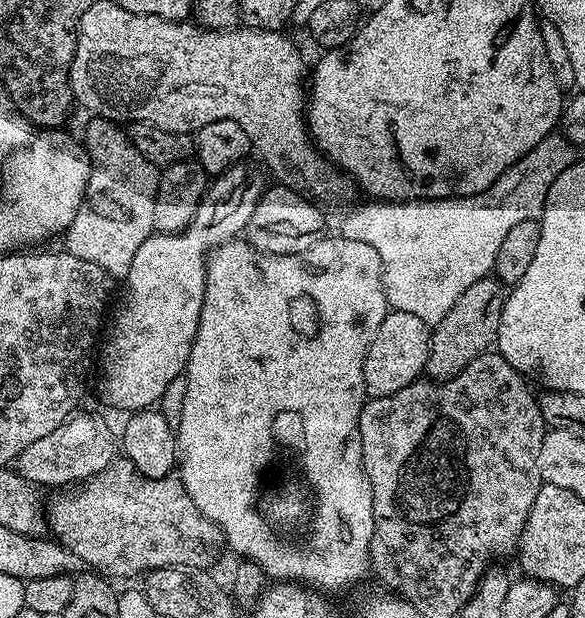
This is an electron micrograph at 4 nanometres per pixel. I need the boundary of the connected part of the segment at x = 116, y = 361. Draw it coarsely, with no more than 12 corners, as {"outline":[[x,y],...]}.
{"outline":[[213,179],[188,228],[155,232],[100,350],[102,398],[145,410],[183,377],[206,255],[245,231],[264,183]]}

